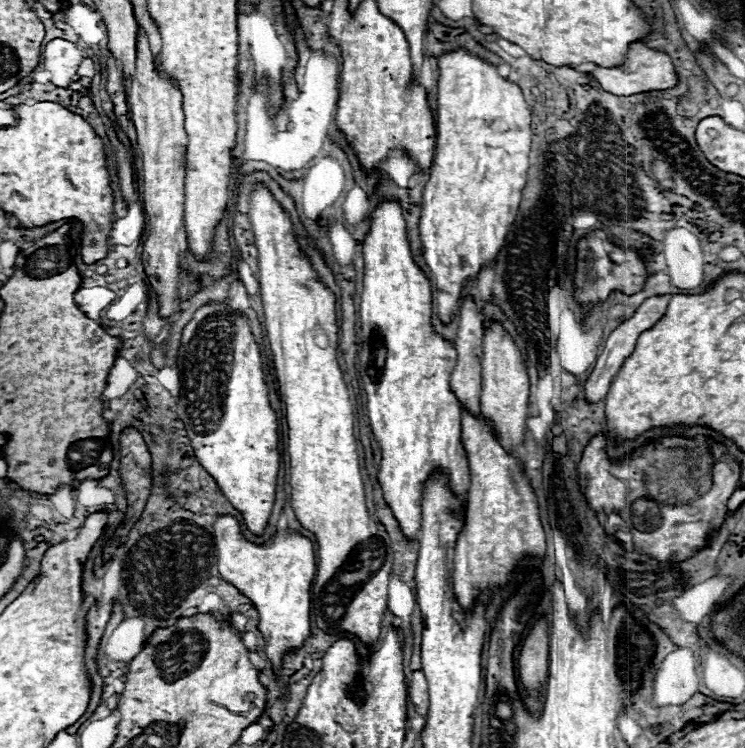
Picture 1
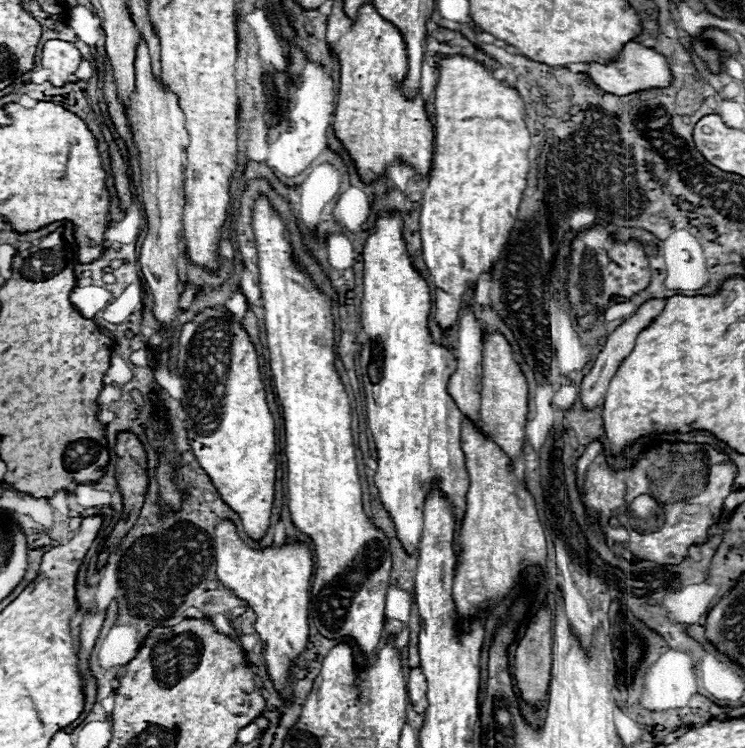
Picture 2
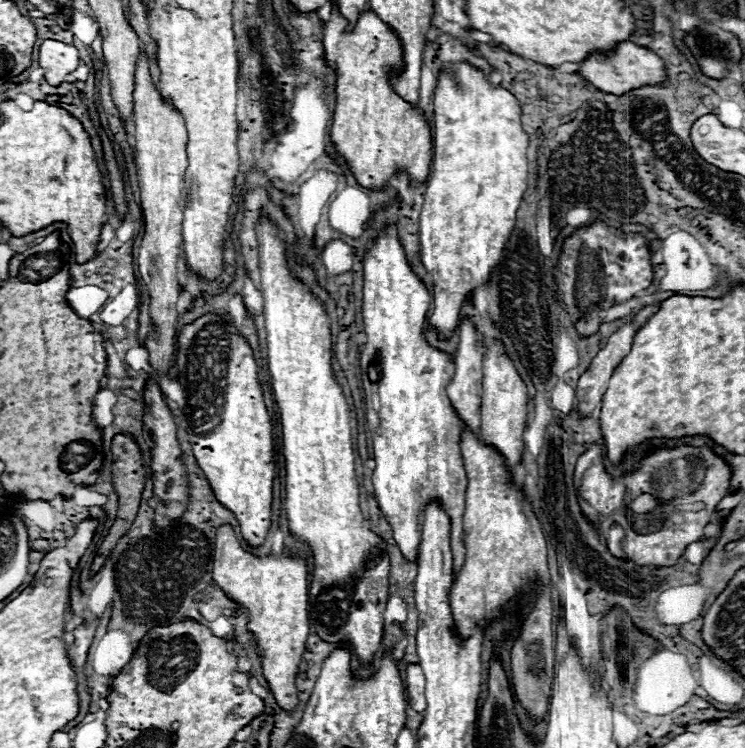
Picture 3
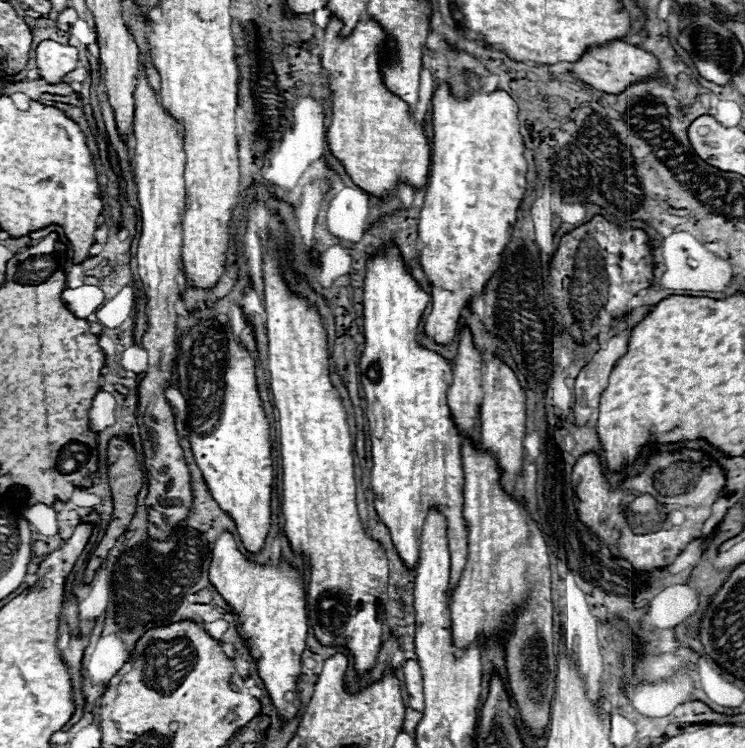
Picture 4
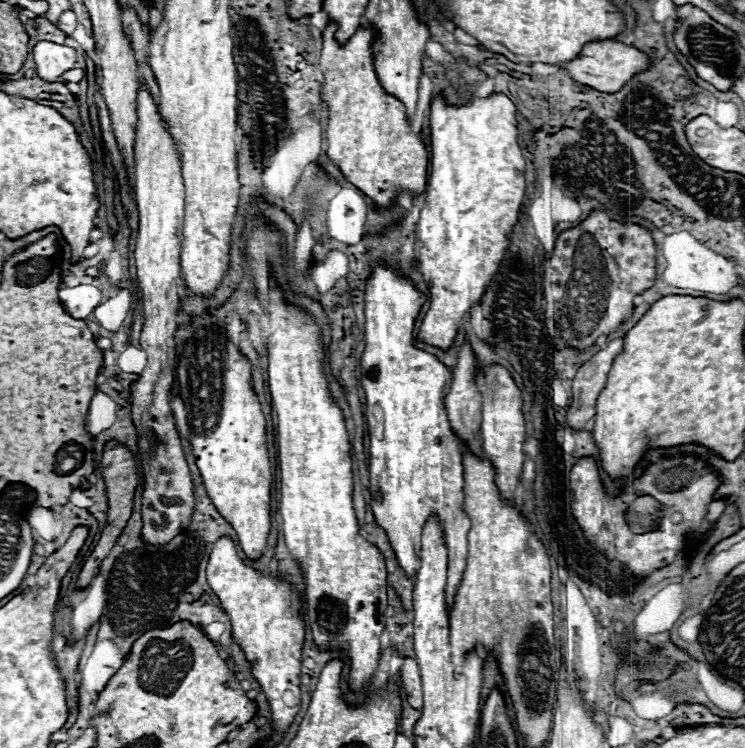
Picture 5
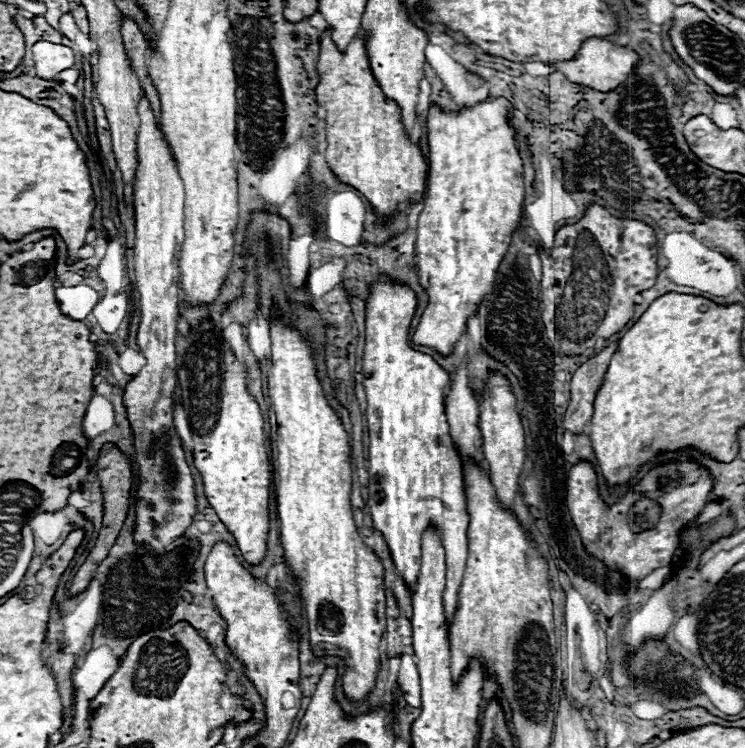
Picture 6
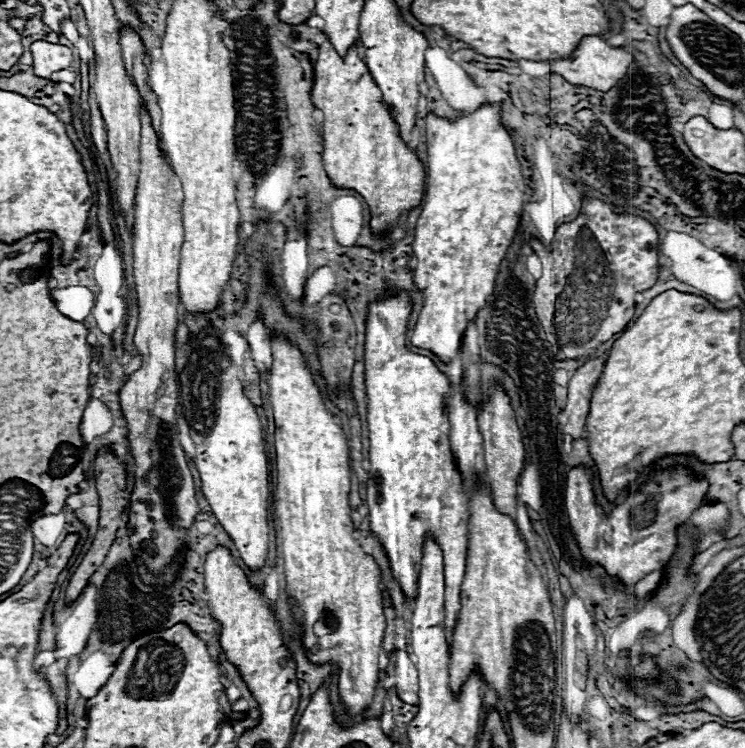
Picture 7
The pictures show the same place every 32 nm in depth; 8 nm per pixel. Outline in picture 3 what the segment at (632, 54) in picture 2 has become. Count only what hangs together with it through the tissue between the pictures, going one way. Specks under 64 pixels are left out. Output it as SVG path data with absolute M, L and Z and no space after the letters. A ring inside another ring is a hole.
M620 42L612 52L608 54L598 54L594 52L592 56L588 56L586 60L580 62L580 68L576 70L578 76L582 76L586 82L594 84L594 88L606 92L606 94L624 94L626 90L632 90L632 88L638 88L638 86L644 86L644 84L662 84L666 80L666 72L664 72L664 64L662 60L642 48L642 46L636 46L632 42Z

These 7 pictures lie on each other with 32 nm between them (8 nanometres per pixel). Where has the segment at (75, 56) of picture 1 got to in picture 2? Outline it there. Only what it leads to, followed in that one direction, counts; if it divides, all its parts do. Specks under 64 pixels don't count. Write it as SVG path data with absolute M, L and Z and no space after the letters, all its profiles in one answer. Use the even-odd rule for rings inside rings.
M48 40L42 46L40 64L50 72L48 82L54 86L64 86L68 82L68 76L76 72L80 64L80 52L74 44L64 40Z

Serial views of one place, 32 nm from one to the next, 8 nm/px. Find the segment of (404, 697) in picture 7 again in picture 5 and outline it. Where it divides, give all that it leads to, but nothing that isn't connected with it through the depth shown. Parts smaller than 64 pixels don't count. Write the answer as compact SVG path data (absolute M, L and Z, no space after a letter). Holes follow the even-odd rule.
M408 656L404 658L404 664L400 668L400 682L410 706L422 708L422 680L420 680L420 670L414 658L408 658Z

